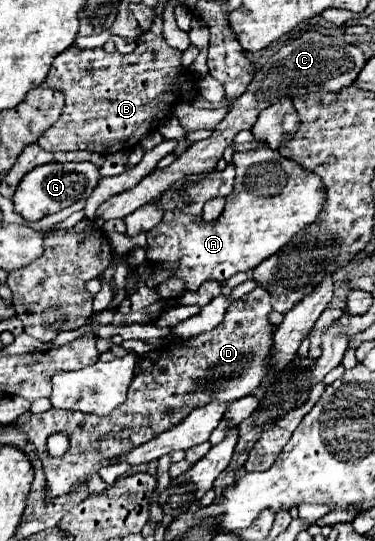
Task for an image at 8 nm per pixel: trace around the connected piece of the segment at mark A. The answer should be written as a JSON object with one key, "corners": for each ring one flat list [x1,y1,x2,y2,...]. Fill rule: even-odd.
{"corners":[[269,146,233,154,233,164,237,170,235,186,215,224,203,222,201,215,175,210,171,222,161,222,147,232,147,262,159,264,161,268,177,264,173,276,181,278,189,292,195,292,203,282,225,282,241,270,253,270,313,224,321,212,325,190,319,176,303,170,293,160,273,156],[253,190,281,192,277,196,259,196]]}

